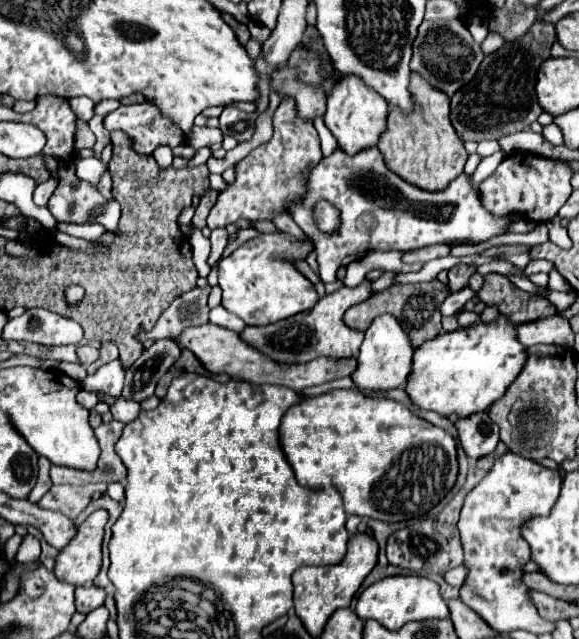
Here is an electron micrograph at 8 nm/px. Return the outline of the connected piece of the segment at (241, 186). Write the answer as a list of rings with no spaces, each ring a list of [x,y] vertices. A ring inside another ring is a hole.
[[[284,100],[274,112],[272,140],[254,148],[236,164],[236,180],[218,196],[218,202],[208,216],[208,228],[214,230],[240,218],[270,220],[276,212],[286,212],[286,202],[296,200],[306,192],[306,176],[320,160],[322,150],[316,128],[296,116],[294,102]]]

